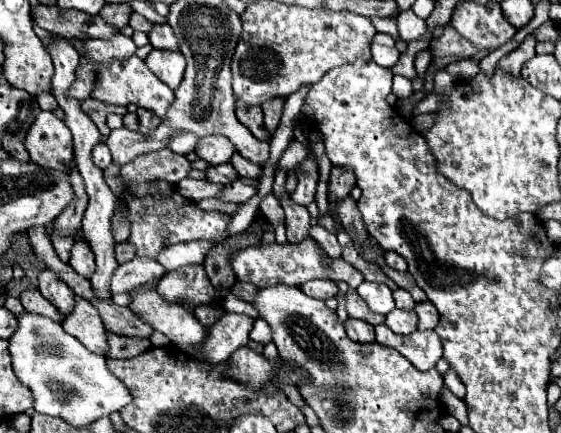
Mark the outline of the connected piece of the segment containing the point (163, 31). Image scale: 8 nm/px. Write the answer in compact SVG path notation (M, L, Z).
M155 23L151 33L149 33L149 43L155 49L169 49L169 51L177 51L177 37L173 33L173 29L169 29L167 23Z

